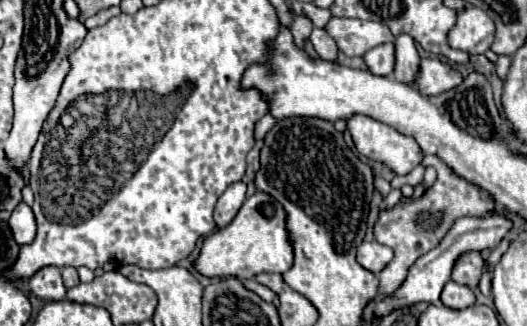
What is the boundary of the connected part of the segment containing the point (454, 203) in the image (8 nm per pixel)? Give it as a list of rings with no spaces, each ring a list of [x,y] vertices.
[[[424,156],[422,164],[436,168],[438,180],[434,182],[434,186],[430,190],[426,190],[412,204],[398,202],[392,210],[380,212],[380,218],[374,226],[376,240],[394,250],[394,258],[378,274],[378,278],[380,278],[378,292],[380,294],[396,292],[404,284],[406,274],[408,274],[410,266],[414,264],[414,260],[418,260],[418,256],[436,248],[456,218],[460,218],[460,216],[484,216],[496,206],[496,204],[492,204],[492,198],[488,192],[482,192],[480,188],[474,188],[472,184],[466,184],[466,180],[454,176],[450,172],[450,168],[446,168],[446,164],[442,164],[442,160],[438,160],[438,156]]]

